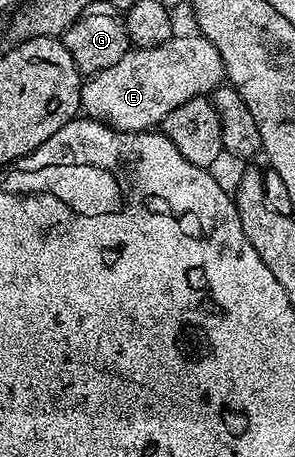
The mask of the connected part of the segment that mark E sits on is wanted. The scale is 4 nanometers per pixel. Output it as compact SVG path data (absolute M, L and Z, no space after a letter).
M178 33L155 47L128 50L116 65L89 76L82 84L82 111L89 118L107 123L118 131L148 131L161 125L164 117L168 117L172 109L184 105L184 101L209 96L217 87L223 86L226 70L216 45L200 33L193 34Z

